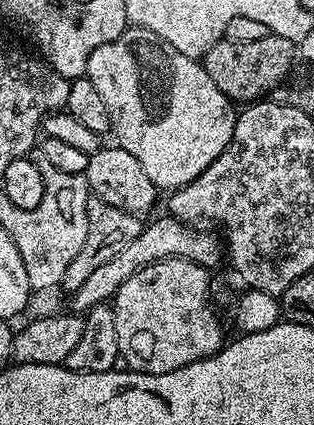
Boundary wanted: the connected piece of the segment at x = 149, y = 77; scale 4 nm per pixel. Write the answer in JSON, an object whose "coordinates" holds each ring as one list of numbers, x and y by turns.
{"coordinates":[[129,25,126,26,124,33,115,37,115,41,107,41,107,45,99,45,99,49,95,49,95,53,91,53,91,57,87,57,87,69,84,78,89,79,91,85,95,85,95,89,103,96,103,101,107,105,111,135,117,138,114,139,116,146,127,149,127,153,131,153,131,157,135,157,139,169,143,173,147,173,147,177,162,192,172,193,181,187,185,187,191,181,195,181,195,177,199,177,199,173,203,173,203,169,207,169,207,165,211,165,211,161,215,161,215,157,219,157,219,153,223,153,223,149,227,149,227,145,231,141,238,116,238,112,233,111,234,104,219,89,219,85,215,85,215,81,211,81,211,77,207,77,205,66,196,58,185,56,175,45,169,44,166,39,157,36,151,29]]}

